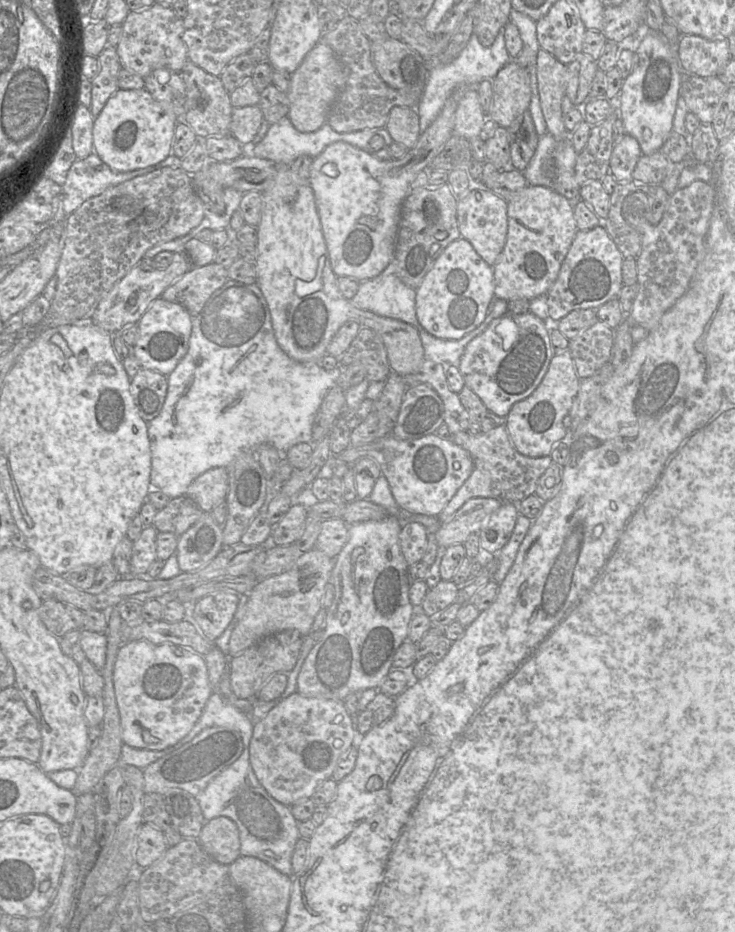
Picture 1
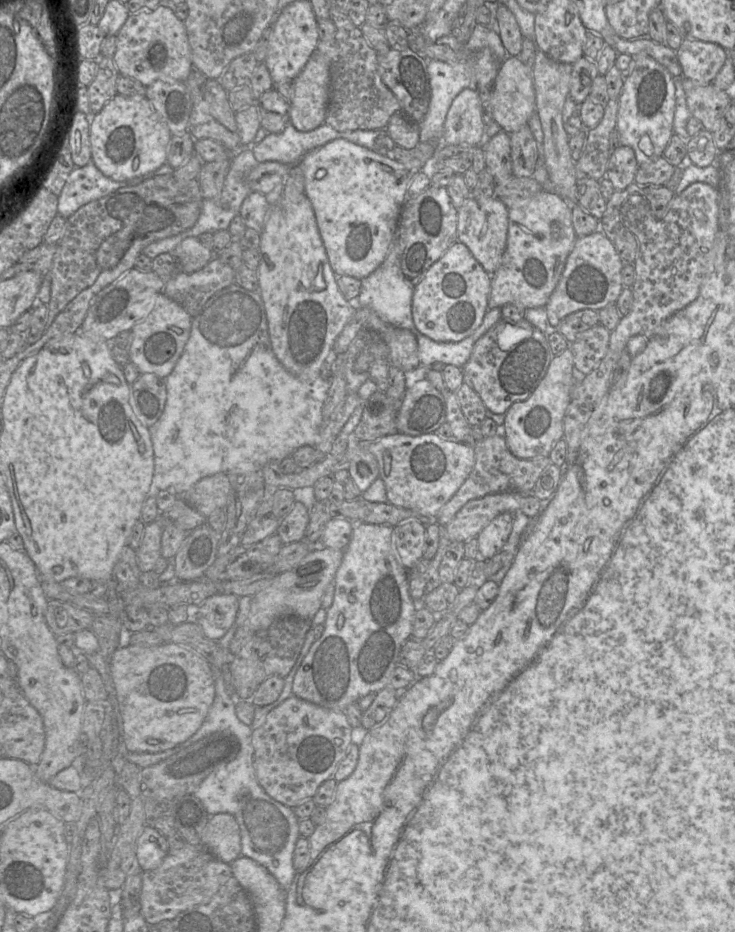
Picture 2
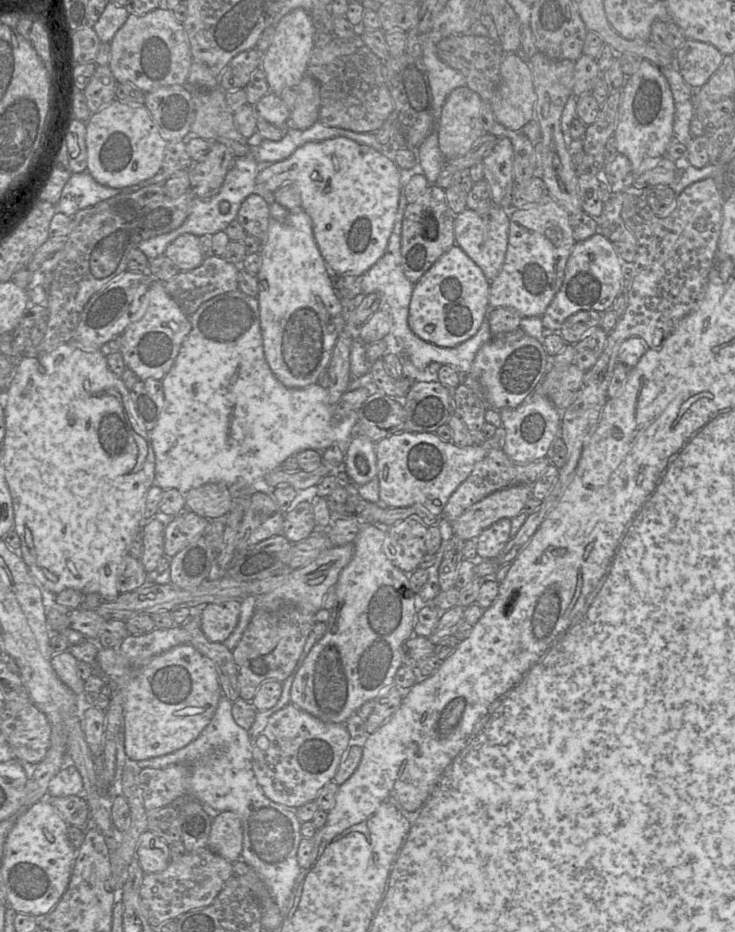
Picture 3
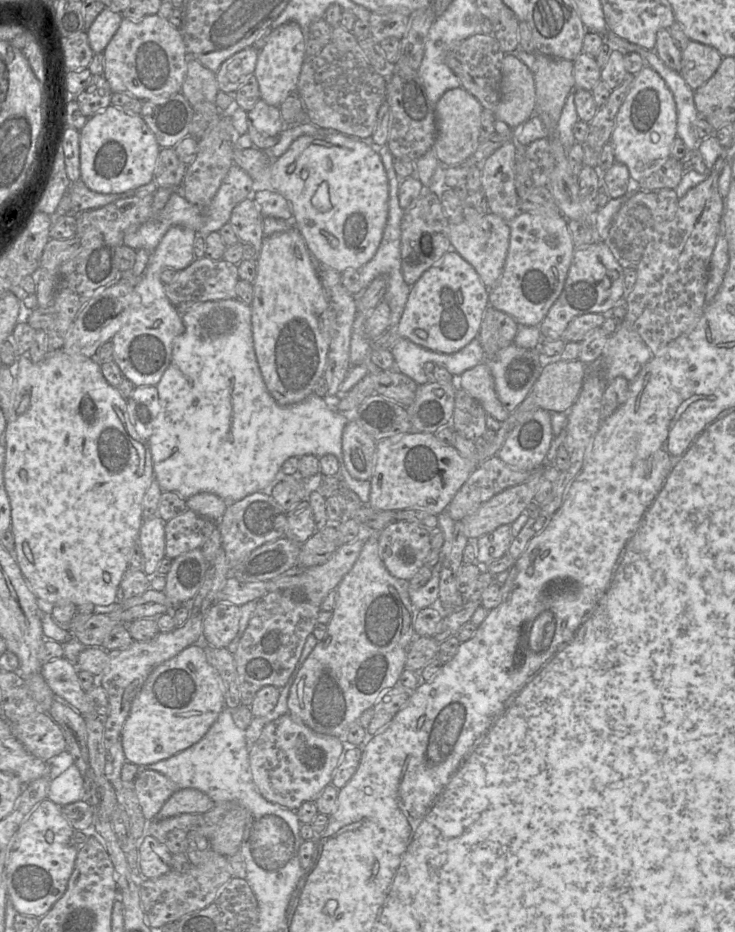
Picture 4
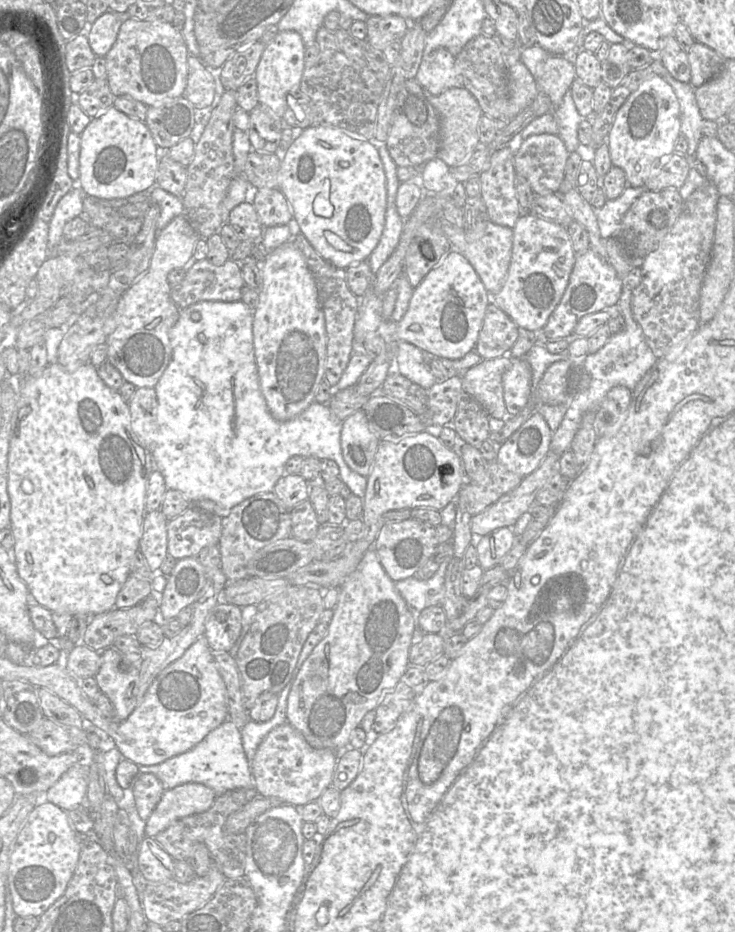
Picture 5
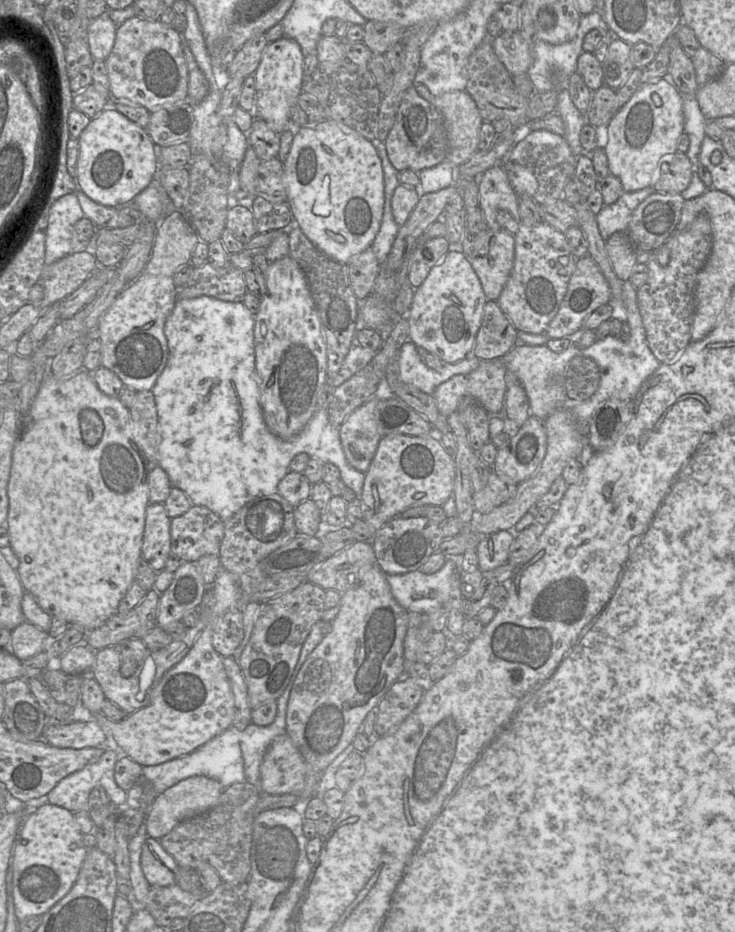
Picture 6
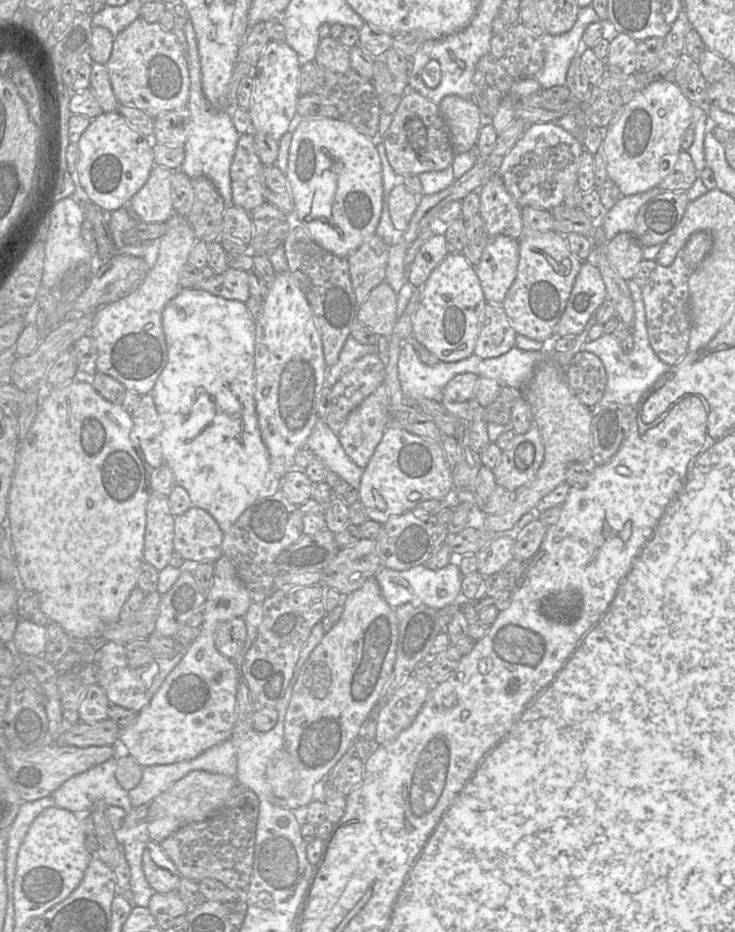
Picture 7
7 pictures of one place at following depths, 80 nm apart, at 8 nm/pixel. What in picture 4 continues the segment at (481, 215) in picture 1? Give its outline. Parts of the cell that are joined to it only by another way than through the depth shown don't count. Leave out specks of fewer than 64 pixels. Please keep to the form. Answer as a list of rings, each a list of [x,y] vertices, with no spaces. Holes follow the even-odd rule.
[[[489,212],[475,221],[464,220],[459,224],[450,224],[451,249],[459,253],[474,267],[488,289],[498,282],[504,269],[510,241],[509,223],[500,216]]]

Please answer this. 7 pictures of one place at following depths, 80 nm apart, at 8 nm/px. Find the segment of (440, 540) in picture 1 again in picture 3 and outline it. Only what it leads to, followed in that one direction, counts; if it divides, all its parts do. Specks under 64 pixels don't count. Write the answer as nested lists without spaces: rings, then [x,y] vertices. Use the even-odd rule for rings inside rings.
[[[514,485],[493,492],[466,509],[452,525],[455,536],[463,541],[476,540],[491,525],[502,518],[520,514],[531,497],[532,485]]]

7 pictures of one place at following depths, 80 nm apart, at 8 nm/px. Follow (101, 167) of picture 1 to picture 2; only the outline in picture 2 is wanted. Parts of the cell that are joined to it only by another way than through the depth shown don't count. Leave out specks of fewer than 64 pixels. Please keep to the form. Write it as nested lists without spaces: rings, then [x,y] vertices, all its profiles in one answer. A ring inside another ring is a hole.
[[[92,161],[83,167],[75,166],[58,196],[57,214],[67,219],[81,206],[102,198],[119,188],[135,186],[156,176],[172,174],[174,170],[166,162],[149,173],[125,181],[115,181],[104,176]]]

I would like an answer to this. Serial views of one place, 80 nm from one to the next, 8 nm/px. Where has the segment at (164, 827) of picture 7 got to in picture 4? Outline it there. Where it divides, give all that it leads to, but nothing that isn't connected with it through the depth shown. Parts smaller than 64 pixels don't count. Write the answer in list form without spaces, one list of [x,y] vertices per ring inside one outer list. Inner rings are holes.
[[[178,789],[163,804],[156,819],[161,820],[183,813],[204,813],[210,810],[214,804],[207,794],[198,789]]]

